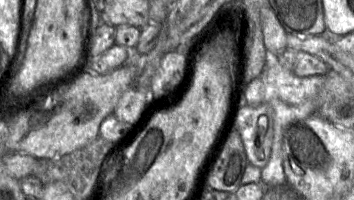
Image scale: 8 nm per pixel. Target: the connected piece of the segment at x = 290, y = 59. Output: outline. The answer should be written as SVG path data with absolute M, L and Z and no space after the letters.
M290 47L278 54L277 59L284 68L299 77L326 75L330 70L318 56Z

